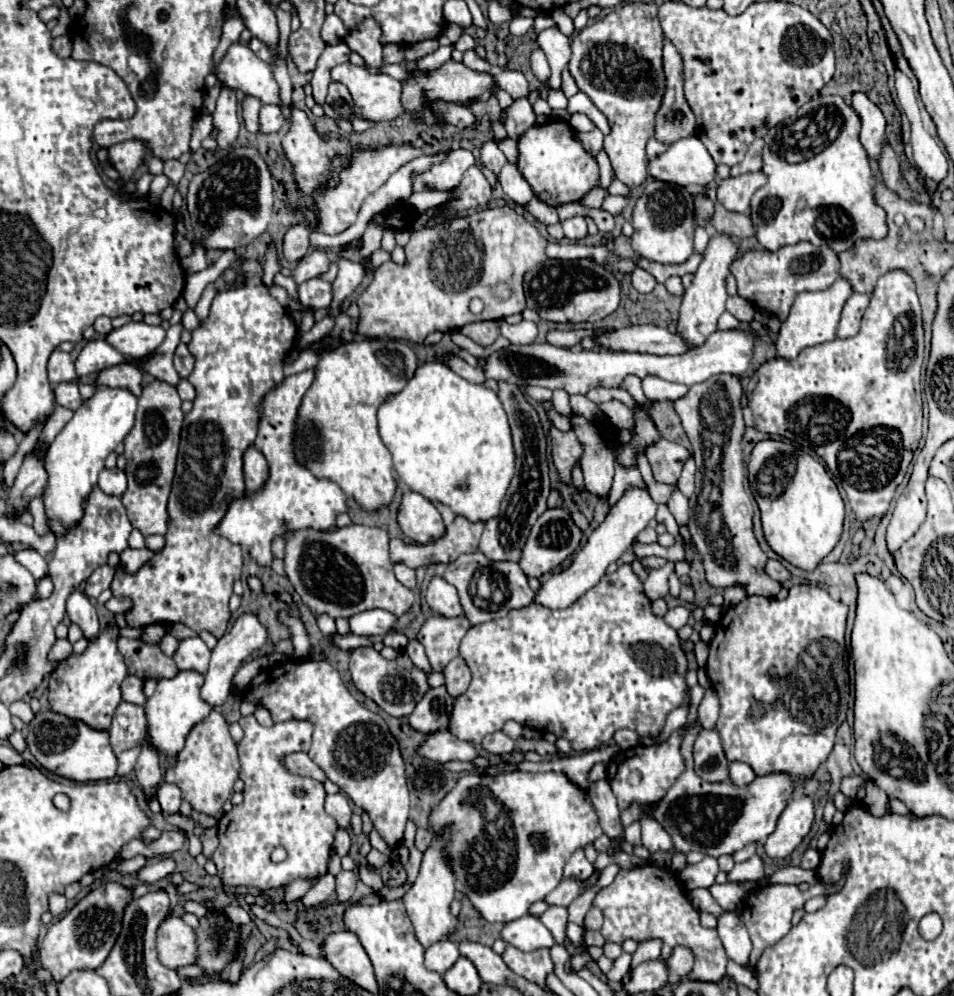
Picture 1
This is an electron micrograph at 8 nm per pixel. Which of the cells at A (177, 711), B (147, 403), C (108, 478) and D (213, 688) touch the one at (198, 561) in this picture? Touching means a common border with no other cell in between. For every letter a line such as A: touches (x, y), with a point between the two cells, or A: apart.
A: apart
B: touches (174, 475)
C: apart
D: touches (226, 630)

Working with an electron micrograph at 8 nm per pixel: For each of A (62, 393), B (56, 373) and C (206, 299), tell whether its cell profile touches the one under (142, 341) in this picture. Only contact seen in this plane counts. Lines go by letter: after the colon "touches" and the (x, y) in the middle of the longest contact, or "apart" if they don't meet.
A: apart
B: apart
C: apart

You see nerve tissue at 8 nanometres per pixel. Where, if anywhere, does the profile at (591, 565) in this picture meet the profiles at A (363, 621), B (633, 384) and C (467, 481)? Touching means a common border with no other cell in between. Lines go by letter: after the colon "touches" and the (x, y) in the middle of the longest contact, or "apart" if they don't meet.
A: apart
B: apart
C: apart

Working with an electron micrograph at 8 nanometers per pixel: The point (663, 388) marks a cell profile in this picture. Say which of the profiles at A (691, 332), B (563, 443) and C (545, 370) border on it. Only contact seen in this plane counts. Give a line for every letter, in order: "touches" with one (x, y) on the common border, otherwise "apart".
A: apart
B: apart
C: touches (667, 380)

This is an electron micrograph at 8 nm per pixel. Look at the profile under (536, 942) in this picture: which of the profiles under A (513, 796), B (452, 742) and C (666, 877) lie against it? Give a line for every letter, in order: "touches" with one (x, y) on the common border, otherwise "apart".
A: touches (516, 918)
B: apart
C: apart

